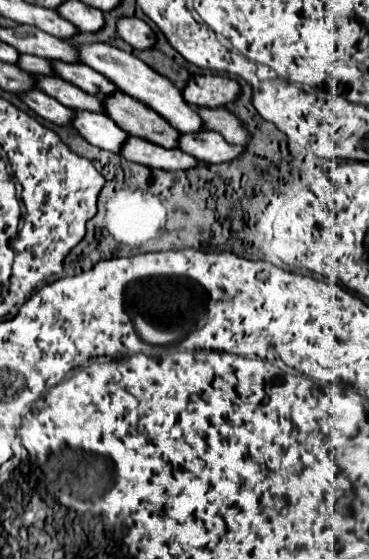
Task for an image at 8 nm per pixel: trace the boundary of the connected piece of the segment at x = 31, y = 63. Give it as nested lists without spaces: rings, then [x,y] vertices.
[[[20,55],[20,69],[28,71],[28,73],[36,73],[36,75],[56,75],[52,69],[52,61],[48,59],[40,59],[40,57],[32,57],[32,55]]]

